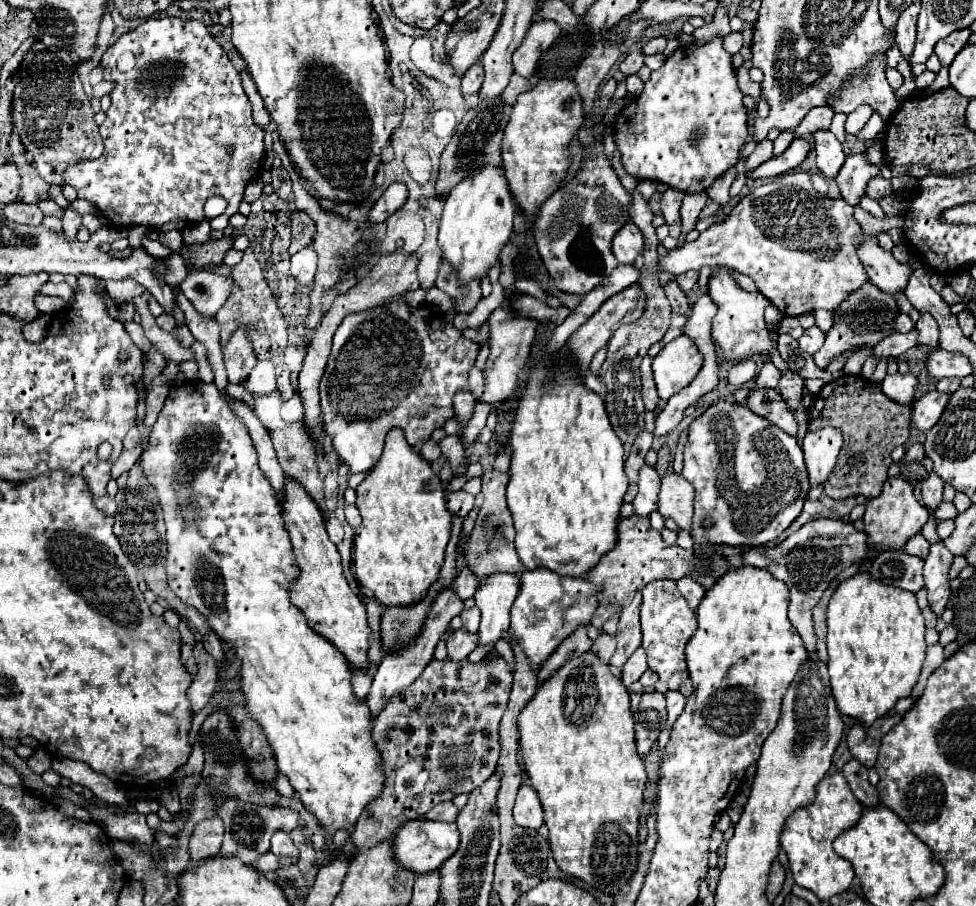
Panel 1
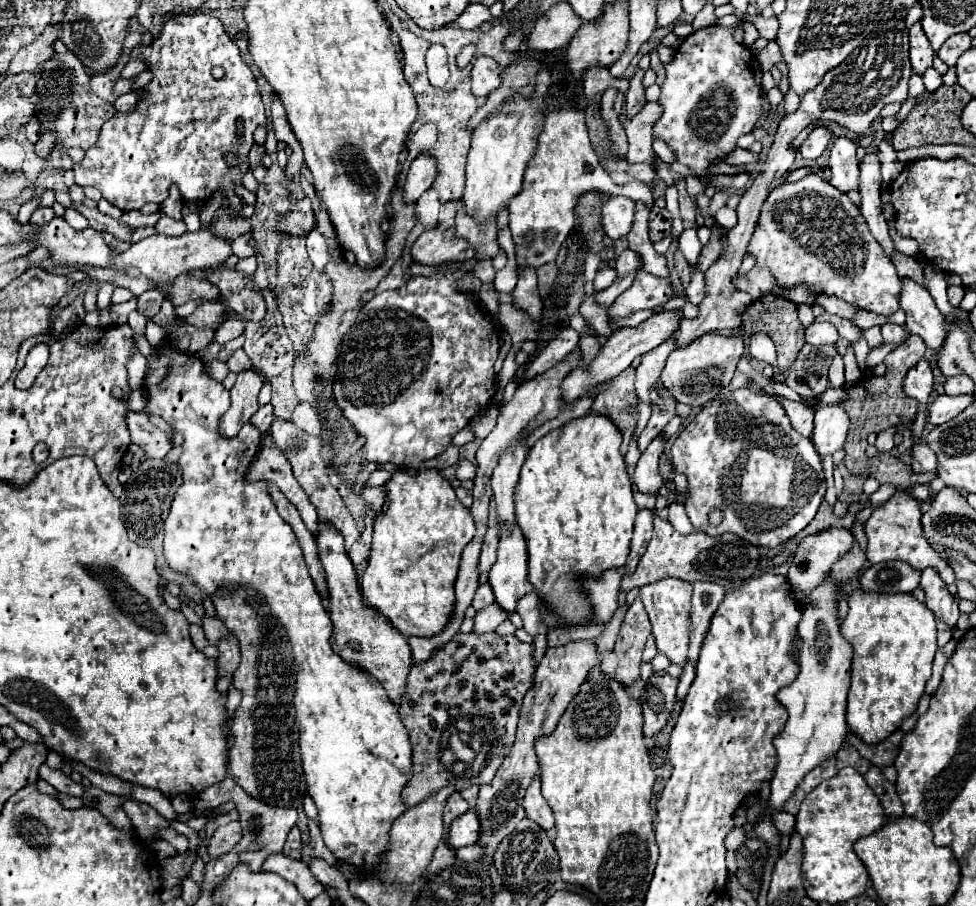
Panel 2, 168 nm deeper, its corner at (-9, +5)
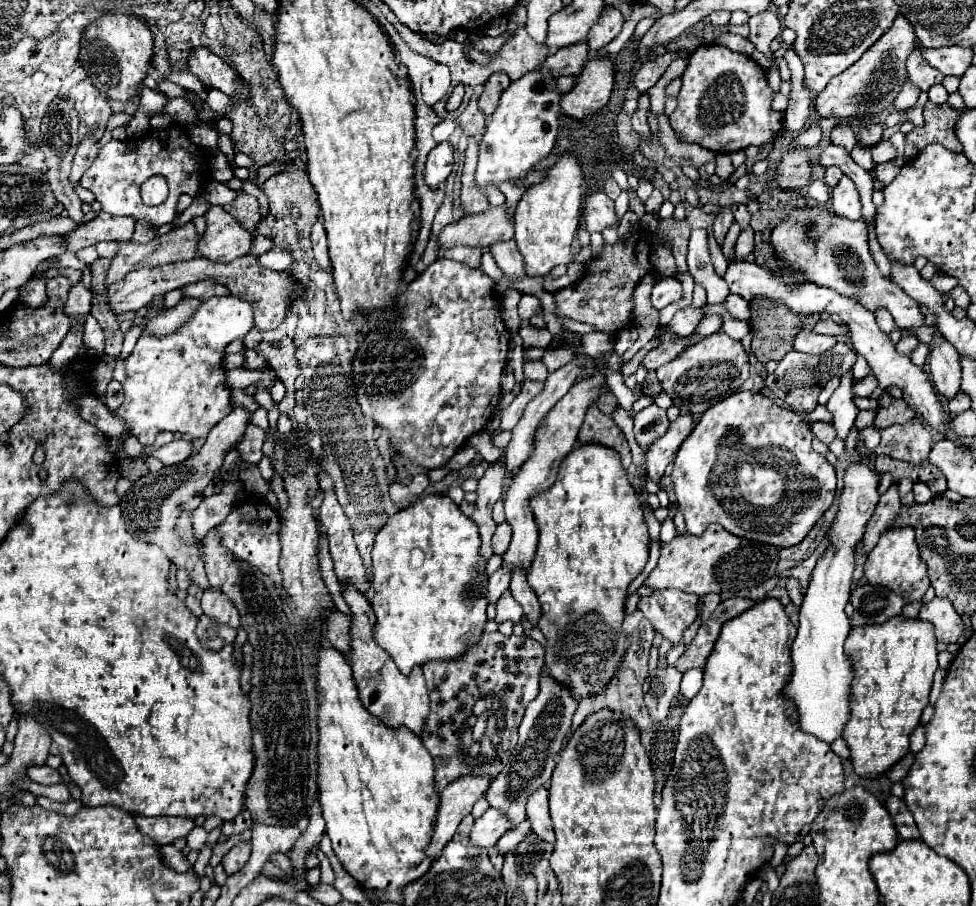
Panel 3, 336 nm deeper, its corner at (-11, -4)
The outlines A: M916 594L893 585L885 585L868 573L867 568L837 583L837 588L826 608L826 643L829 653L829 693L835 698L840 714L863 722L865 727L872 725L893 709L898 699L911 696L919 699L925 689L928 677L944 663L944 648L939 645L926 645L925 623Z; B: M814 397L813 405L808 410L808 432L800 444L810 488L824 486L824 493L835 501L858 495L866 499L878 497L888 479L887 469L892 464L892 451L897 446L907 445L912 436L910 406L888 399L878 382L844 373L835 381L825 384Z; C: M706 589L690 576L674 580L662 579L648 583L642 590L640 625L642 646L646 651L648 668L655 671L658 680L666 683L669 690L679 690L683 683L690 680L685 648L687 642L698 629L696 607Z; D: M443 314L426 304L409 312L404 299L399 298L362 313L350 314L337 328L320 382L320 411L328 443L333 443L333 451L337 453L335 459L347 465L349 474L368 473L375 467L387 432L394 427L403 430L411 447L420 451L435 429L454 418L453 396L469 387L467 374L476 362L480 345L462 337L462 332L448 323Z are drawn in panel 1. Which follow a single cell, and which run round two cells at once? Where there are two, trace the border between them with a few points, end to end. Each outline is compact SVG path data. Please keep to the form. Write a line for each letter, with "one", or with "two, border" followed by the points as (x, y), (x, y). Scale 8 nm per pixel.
A: two, border (927, 645), (917, 680), (910, 690), (910, 695)
B: two, border (808, 432), (831, 425), (840, 431), (843, 438), (824, 485)
C: two, border (676, 582), (675, 584), (680, 594), (695, 610)
D: one

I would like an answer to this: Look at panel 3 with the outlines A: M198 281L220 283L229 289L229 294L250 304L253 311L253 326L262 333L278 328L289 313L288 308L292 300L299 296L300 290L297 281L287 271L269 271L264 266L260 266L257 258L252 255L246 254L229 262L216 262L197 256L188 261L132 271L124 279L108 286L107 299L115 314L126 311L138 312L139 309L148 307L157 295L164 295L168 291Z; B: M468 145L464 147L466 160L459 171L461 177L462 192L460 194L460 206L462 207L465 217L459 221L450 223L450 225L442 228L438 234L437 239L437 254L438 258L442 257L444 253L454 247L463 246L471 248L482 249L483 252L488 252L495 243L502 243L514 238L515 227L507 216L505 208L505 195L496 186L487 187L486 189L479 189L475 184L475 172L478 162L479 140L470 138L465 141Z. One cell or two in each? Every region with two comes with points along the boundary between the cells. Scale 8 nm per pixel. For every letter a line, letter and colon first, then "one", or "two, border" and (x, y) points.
A: one
B: two, border (504, 206), (495, 205), (483, 212), (465, 215)

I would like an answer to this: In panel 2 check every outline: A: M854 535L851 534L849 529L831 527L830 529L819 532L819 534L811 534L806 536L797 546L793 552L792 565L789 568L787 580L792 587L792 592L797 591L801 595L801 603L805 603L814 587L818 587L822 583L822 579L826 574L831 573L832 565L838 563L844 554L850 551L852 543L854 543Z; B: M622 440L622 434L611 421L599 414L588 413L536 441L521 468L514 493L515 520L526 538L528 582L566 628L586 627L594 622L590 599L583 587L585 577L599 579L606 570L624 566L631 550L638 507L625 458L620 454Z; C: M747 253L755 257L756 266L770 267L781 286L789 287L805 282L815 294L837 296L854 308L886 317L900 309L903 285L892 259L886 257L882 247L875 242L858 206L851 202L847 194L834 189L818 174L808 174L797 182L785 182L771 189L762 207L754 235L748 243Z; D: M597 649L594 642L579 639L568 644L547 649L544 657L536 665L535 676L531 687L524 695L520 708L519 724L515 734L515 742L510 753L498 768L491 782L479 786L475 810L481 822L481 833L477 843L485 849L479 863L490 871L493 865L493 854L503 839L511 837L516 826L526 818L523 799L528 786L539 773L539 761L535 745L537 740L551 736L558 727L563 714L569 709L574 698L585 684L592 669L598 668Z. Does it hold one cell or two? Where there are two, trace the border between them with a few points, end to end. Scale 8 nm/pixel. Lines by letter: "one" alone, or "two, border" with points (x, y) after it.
A: one
B: one
C: one
D: one

